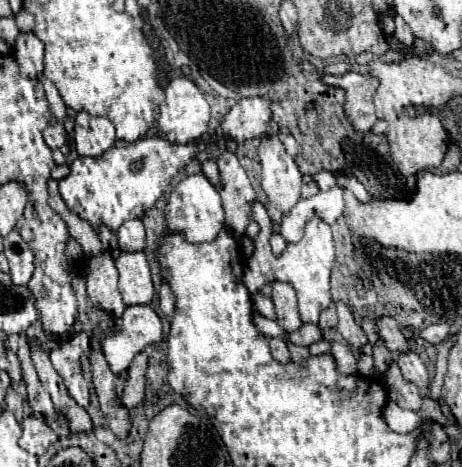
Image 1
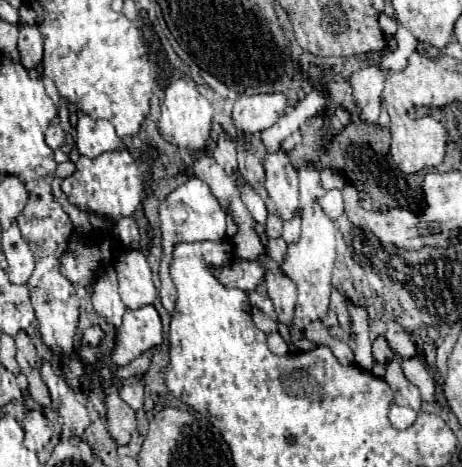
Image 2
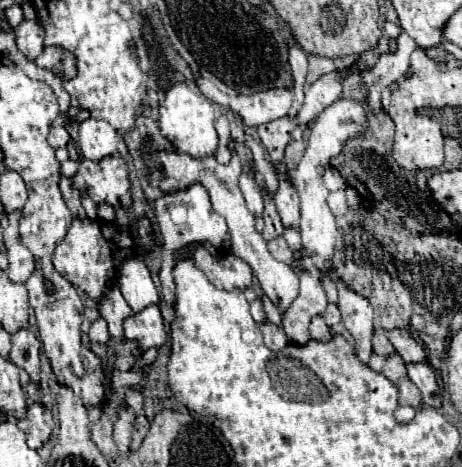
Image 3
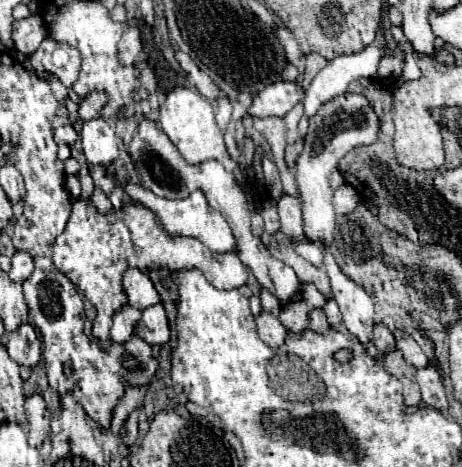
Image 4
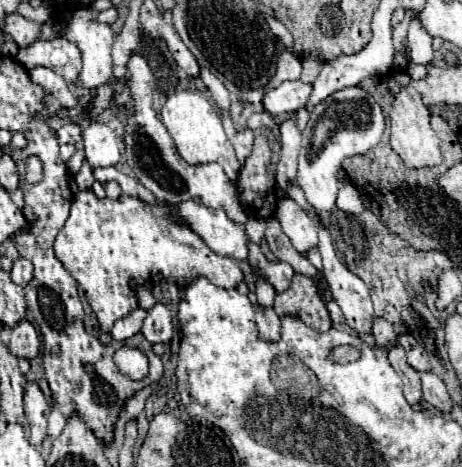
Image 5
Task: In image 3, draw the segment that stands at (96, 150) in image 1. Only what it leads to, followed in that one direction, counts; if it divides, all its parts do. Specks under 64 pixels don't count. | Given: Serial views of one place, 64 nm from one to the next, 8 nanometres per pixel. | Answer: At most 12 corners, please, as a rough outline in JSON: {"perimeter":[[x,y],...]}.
{"perimeter":[[106,120],[80,122],[78,146],[86,160],[118,152]]}

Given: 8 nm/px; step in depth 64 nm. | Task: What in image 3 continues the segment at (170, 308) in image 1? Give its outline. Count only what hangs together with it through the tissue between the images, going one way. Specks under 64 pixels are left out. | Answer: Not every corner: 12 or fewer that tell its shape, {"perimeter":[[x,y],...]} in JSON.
{"perimeter":[[202,184],[154,202],[162,232],[162,300],[174,304],[182,246],[228,250],[226,220]]}

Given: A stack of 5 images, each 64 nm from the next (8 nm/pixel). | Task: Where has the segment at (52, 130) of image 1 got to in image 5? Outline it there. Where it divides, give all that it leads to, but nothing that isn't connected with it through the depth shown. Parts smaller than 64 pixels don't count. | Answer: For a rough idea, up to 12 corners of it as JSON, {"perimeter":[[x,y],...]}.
{"perimeter":[[66,124],[56,132],[60,144],[76,144],[80,128]]}

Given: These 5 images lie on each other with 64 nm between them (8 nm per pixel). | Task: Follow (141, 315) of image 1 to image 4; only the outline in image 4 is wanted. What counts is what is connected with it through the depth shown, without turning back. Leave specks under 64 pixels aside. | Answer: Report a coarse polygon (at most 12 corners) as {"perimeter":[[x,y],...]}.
{"perimeter":[[162,304],[142,310],[134,328],[150,346],[166,344],[170,328]]}

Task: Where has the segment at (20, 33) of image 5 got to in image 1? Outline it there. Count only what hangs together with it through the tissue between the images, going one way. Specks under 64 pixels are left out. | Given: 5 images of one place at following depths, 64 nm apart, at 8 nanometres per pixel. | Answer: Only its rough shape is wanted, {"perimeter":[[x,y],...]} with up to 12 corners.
{"perimeter":[[16,38],[14,58],[26,78],[44,72],[44,44]]}

